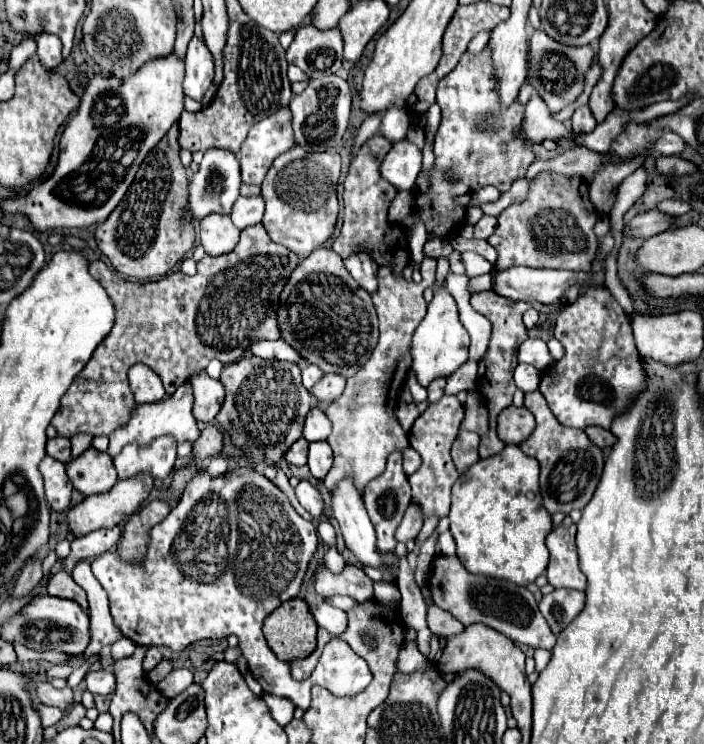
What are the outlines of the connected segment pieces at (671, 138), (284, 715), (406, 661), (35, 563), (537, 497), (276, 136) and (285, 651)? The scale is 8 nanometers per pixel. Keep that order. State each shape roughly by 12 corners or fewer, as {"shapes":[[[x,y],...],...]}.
{"shapes":[[[665,129],[653,149],[665,157],[679,157],[685,141]],[[265,693],[271,717],[281,727],[291,723],[295,705],[279,695]],[[417,641],[405,643],[397,663],[399,671],[411,673],[425,667]],[[39,555],[29,557],[11,589],[15,597],[31,593],[43,577]],[[517,445],[453,485],[471,573],[529,585],[553,523],[537,459]],[[289,107],[255,123],[237,153],[243,183],[261,185],[295,137]],[[301,599],[263,625],[271,651],[287,663],[317,647],[317,623]]]}

